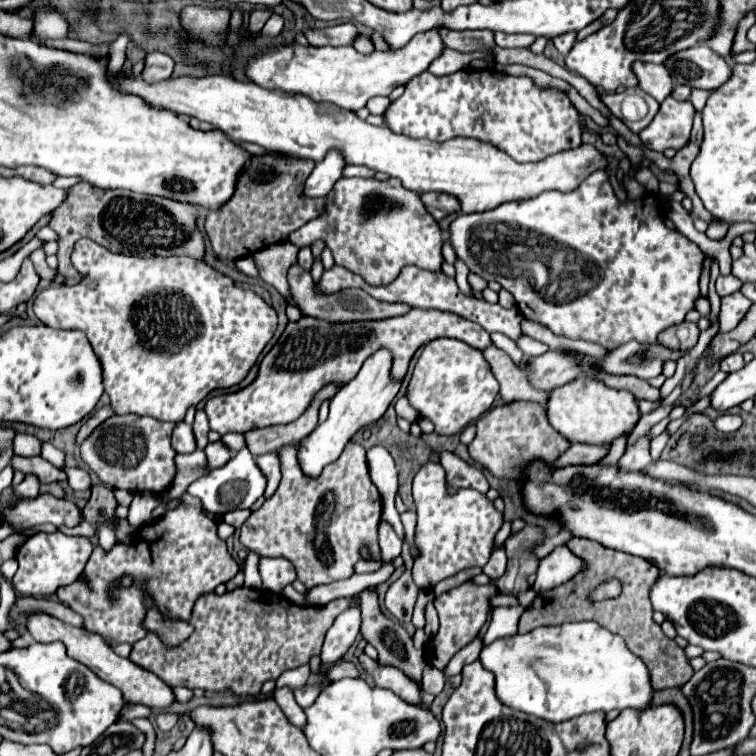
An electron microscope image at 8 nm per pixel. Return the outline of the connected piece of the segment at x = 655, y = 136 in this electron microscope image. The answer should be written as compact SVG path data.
M668 98L660 104L660 110L654 120L638 136L652 150L680 150L690 140L694 112L696 110L690 100L678 102L674 98Z

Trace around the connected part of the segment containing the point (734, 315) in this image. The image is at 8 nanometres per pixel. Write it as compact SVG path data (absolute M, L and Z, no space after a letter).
M740 292L722 298L722 312L720 312L720 332L730 332L738 326L738 322L746 316L752 302L744 298Z

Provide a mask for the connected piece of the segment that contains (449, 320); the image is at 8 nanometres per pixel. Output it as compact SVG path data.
M412 308L404 316L368 320L368 322L328 322L314 316L300 316L298 322L288 322L286 330L274 344L274 348L260 362L258 374L252 384L234 392L212 396L204 412L210 418L210 428L220 436L228 432L248 432L252 428L264 428L274 424L288 424L304 414L312 404L314 396L328 384L350 382L366 358L376 350L388 348L392 352L392 380L402 380L408 362L414 352L434 338L456 338L478 350L492 346L490 332L480 324L442 310Z

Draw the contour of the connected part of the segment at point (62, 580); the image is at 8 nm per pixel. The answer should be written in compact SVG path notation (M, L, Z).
M62 532L34 534L16 552L16 560L18 560L20 568L14 574L12 584L18 594L50 598L58 586L72 584L76 578L80 578L90 554L92 554L92 544L84 536L66 536Z

